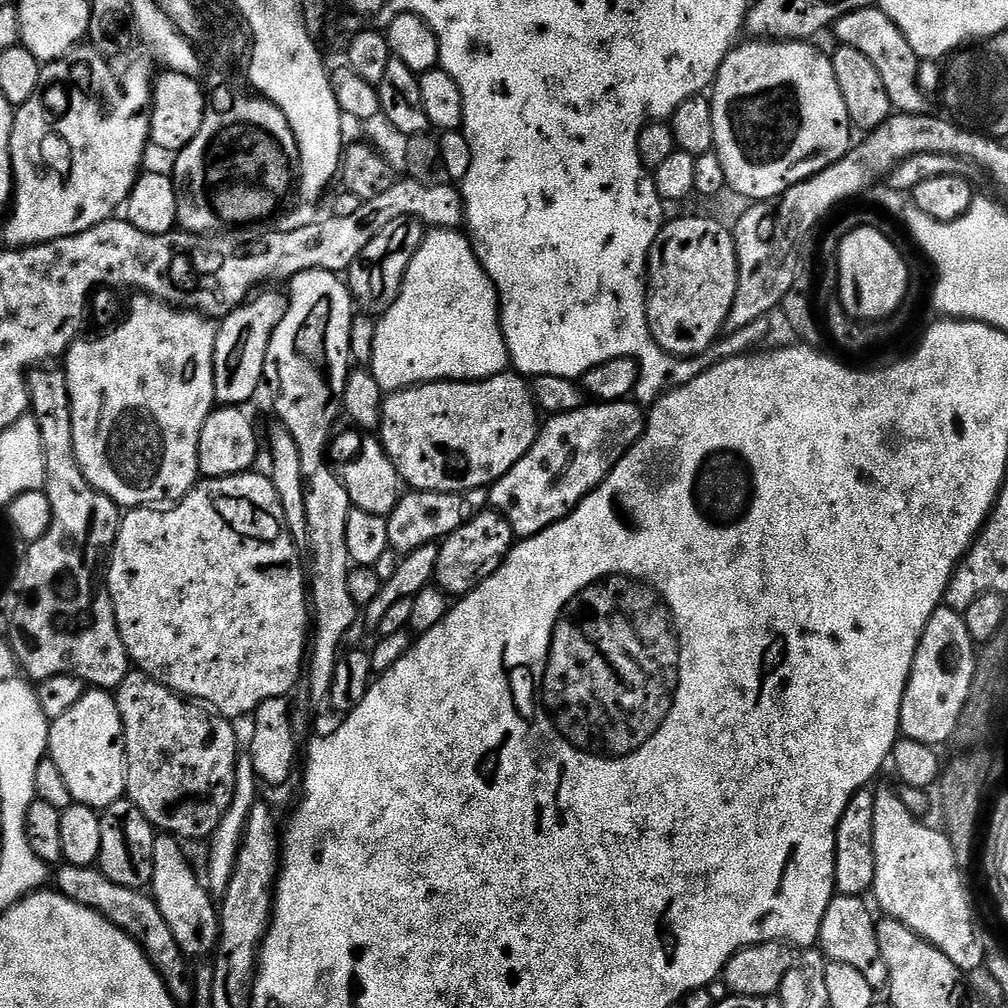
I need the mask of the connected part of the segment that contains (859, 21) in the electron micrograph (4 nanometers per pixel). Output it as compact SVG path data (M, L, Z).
M880 7L863 8L846 14L836 21L835 32L843 47L858 50L866 54L870 62L874 62L874 70L882 74L882 82L886 82L886 94L890 94L890 102L896 112L922 114L929 111L929 97L920 88L919 83L921 59L910 46L910 42L906 42L902 30L894 26L894 22Z

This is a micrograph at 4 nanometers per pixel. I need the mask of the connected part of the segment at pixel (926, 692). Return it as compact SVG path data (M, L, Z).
M943 606L937 608L930 622L926 622L926 630L918 642L914 666L902 698L900 731L907 739L933 746L953 739L974 682L977 653L977 645L970 638L970 630L966 630L963 615Z

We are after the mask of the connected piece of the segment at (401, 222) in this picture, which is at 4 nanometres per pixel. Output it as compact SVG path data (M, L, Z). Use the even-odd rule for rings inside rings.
M413 216L394 218L394 222L390 222L390 226L386 226L386 230L382 230L382 234L378 234L378 238L374 238L374 242L370 242L370 246L366 246L366 250L362 250L362 254L358 254L358 258L354 258L354 262L346 273L346 283L353 301L357 305L365 304L369 308L365 308L369 313L380 314L396 301L406 270L410 266L418 246L424 241L425 231L425 225L421 224L419 220L415 220Z

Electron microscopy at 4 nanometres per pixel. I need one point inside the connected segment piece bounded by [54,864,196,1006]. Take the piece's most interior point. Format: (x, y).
(135, 912)

